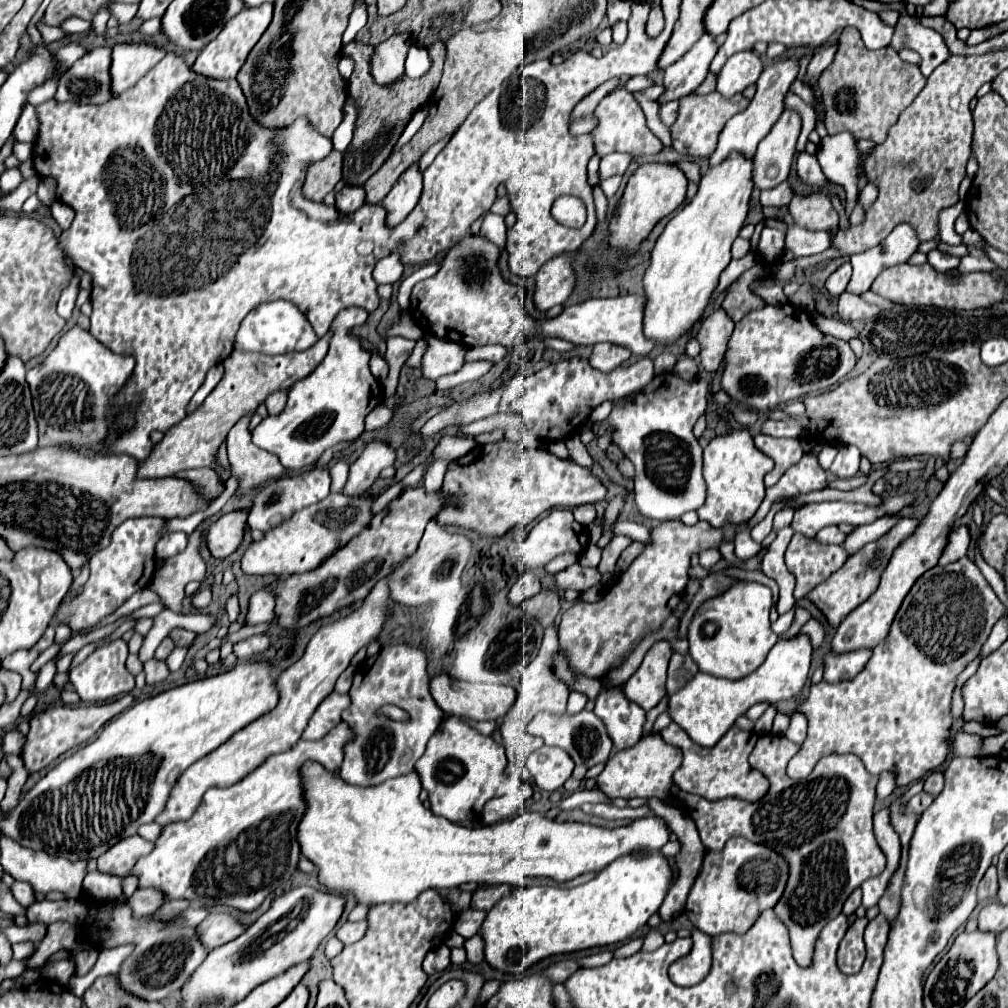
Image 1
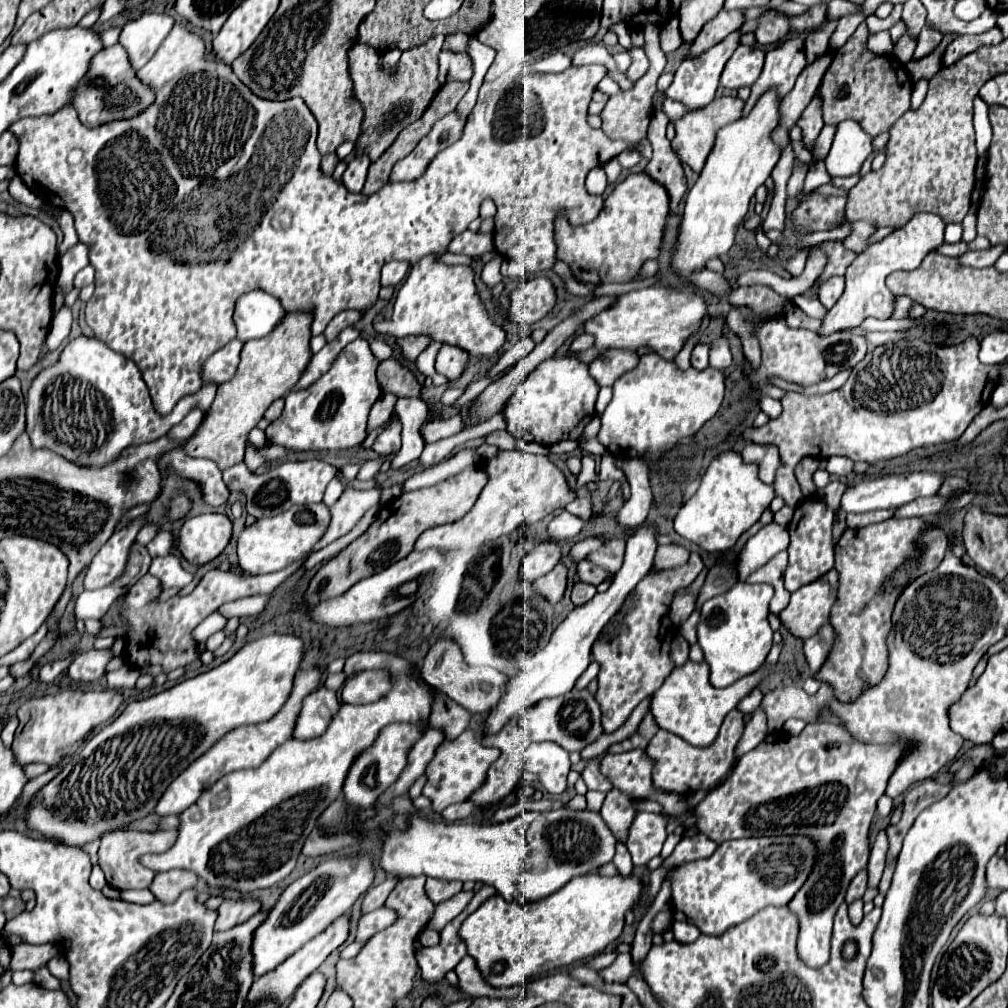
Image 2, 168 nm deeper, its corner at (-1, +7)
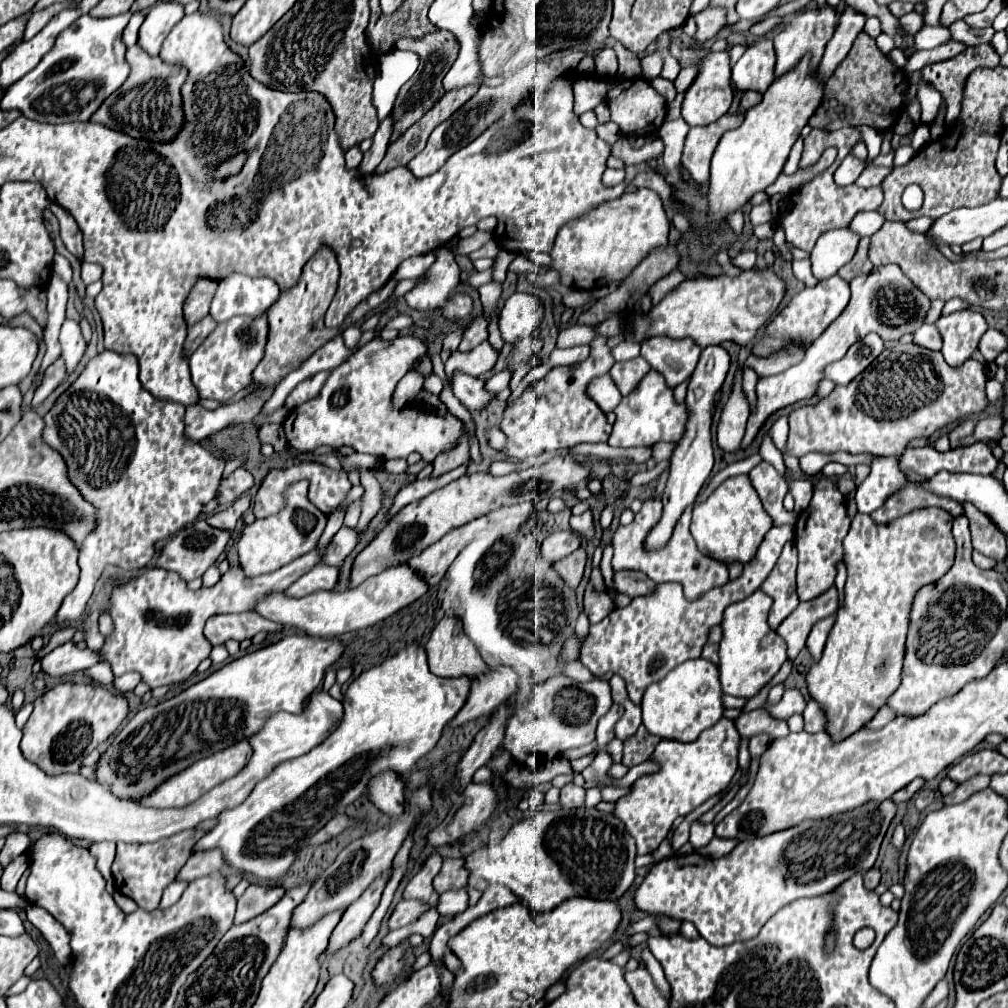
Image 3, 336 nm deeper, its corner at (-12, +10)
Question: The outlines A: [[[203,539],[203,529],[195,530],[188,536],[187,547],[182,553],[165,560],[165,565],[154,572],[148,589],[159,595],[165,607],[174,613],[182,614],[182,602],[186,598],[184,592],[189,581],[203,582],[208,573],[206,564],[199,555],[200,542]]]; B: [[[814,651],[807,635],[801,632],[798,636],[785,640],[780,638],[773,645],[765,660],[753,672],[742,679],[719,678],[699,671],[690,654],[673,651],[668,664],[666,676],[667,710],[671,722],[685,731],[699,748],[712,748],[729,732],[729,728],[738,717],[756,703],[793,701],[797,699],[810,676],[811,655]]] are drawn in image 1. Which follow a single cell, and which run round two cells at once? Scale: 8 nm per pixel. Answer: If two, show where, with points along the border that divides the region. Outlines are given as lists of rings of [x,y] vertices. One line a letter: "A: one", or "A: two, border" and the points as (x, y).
A: one
B: two, border (699, 671), (683, 686), (668, 693)

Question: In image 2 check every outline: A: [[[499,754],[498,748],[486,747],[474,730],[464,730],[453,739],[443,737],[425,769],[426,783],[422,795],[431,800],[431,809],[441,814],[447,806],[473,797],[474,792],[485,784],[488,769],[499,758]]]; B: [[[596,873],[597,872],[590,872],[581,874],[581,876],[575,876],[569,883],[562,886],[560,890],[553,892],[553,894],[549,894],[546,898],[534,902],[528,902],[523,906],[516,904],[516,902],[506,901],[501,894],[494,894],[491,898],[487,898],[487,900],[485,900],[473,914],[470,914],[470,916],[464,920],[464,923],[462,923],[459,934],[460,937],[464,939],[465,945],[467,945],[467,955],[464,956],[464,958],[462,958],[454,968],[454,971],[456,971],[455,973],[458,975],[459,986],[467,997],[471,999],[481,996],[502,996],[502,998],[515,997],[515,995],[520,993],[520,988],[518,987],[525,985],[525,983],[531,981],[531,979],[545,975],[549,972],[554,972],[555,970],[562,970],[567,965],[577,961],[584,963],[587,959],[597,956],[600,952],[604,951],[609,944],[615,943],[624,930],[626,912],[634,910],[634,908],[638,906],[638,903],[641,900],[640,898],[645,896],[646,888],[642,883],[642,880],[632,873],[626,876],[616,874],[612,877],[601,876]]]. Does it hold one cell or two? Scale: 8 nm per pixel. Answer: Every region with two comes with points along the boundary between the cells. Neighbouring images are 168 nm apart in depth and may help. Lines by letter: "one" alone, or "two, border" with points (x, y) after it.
A: one
B: two, border (467, 955), (475, 961), (481, 975), (492, 986), (498, 988), (501, 986), (517, 987)

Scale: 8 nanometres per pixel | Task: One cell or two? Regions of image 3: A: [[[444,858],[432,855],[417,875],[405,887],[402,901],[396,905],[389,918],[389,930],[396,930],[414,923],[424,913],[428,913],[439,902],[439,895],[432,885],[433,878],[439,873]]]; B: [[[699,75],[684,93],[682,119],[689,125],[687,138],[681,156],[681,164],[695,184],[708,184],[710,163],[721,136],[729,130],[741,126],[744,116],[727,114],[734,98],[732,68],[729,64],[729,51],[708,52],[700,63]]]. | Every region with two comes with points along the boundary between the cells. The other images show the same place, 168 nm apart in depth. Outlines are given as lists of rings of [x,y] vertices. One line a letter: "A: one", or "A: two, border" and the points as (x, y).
A: two, border (403, 898), (420, 899), (432, 906)
B: two, border (726, 114), (708, 124), (690, 127)

